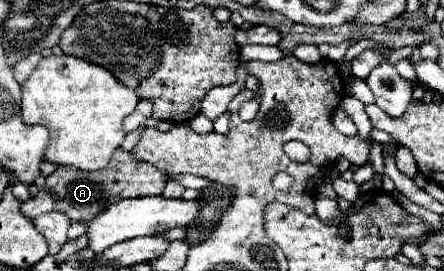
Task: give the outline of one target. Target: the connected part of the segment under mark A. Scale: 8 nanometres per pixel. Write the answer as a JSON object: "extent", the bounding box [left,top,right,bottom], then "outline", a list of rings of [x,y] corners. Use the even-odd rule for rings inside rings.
{"extent":[21,148,165,220],"outline":[[[119,148],[111,158],[111,164],[103,170],[85,172],[73,166],[59,166],[51,176],[47,176],[47,186],[41,188],[37,196],[21,204],[21,214],[33,220],[43,212],[61,210],[71,220],[83,220],[87,216],[95,216],[95,212],[101,212],[103,208],[107,208],[107,204],[113,204],[115,200],[157,196],[163,192],[163,188],[165,188],[165,176],[153,164],[141,162],[135,158],[133,152]]]}

